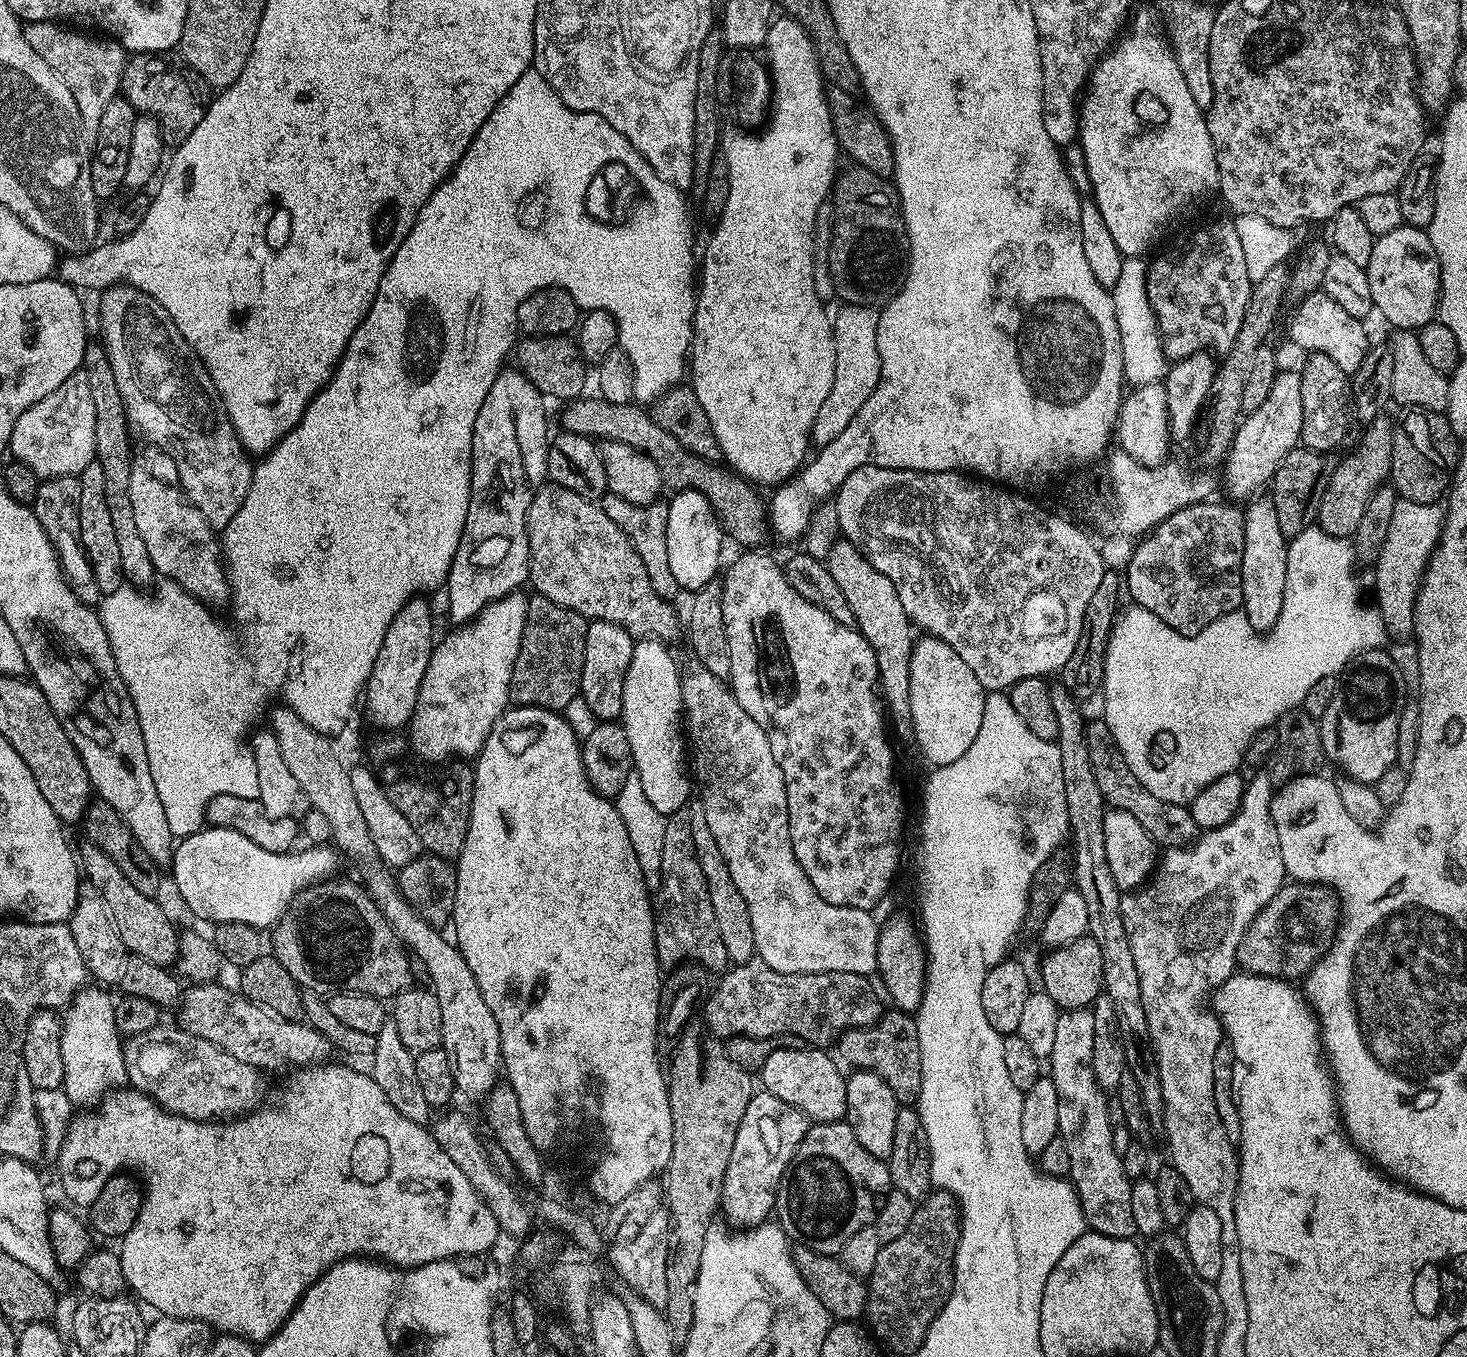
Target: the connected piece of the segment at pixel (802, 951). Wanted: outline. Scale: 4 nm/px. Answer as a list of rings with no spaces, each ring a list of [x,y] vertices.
[[[689,660],[685,668],[683,665],[679,669],[680,702],[690,752],[691,755],[692,752],[696,755],[694,776],[699,791],[700,788],[704,791],[704,820],[708,823],[708,832],[712,835],[717,850],[724,855],[730,883],[740,891],[740,897],[748,907],[755,955],[774,970],[786,974],[853,972],[859,976],[868,976],[875,973],[878,924],[872,921],[873,913],[862,908],[834,906],[812,889],[808,875],[800,869],[792,849],[786,782],[778,762],[774,762],[774,754],[764,731],[758,722],[754,722],[754,718],[750,718],[750,714],[746,714],[746,710],[742,710],[742,706],[738,706],[731,687],[725,681],[710,674],[710,670],[706,670],[706,666],[702,666],[699,660]]]

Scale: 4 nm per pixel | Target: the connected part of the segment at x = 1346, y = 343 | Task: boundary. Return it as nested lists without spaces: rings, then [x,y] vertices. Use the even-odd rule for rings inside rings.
[[[1323,290],[1311,292],[1299,301],[1296,313],[1288,324],[1288,336],[1300,348],[1305,348],[1305,353],[1321,352],[1338,362],[1343,372],[1349,374],[1359,373],[1365,367],[1364,359],[1370,347],[1368,336],[1364,333],[1364,324],[1356,320],[1334,298],[1327,296]]]

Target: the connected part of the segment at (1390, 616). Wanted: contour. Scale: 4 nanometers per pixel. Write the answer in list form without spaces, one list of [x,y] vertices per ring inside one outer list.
[[[1397,499],[1394,514],[1390,517],[1390,526],[1386,530],[1386,538],[1382,542],[1380,556],[1374,561],[1374,603],[1380,609],[1389,637],[1413,635],[1416,627],[1416,595],[1420,592],[1421,582],[1424,581],[1428,559],[1432,557],[1436,545],[1440,542],[1444,513],[1445,509],[1439,503],[1427,504]]]

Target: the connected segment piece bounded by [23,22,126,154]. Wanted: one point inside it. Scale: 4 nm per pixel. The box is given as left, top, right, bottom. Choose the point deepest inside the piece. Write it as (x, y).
(88, 67)

